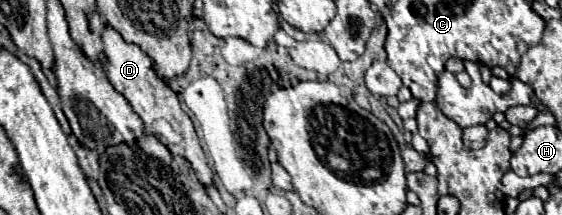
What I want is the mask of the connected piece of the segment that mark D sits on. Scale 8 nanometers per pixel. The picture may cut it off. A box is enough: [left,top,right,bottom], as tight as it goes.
[101,26,213,188]

